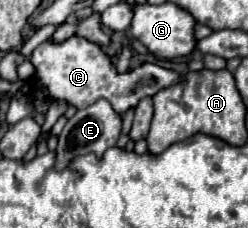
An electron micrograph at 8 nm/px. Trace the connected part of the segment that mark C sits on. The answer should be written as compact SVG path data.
M72 36L64 44L40 44L32 54L32 64L36 68L36 78L48 88L52 100L66 100L76 108L86 108L96 100L104 98L120 114L126 114L128 108L134 108L140 98L154 96L158 90L172 86L180 80L178 72L166 70L150 62L144 62L140 66L134 66L134 70L118 74L110 58L100 50L100 46L80 36Z

